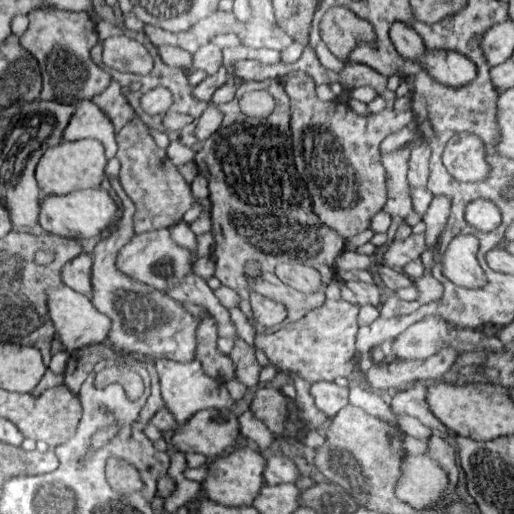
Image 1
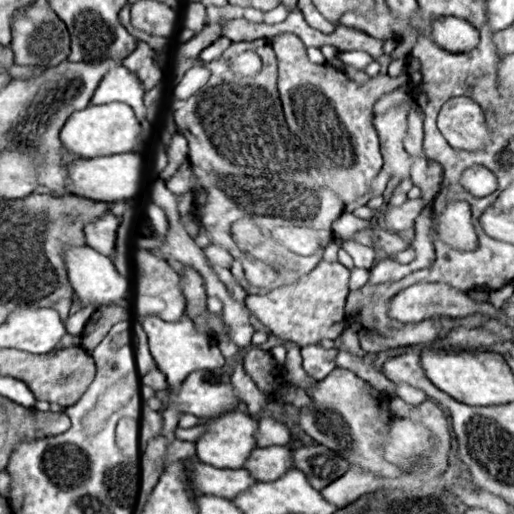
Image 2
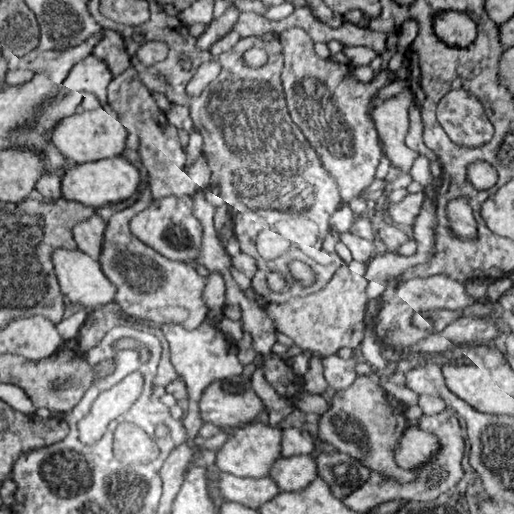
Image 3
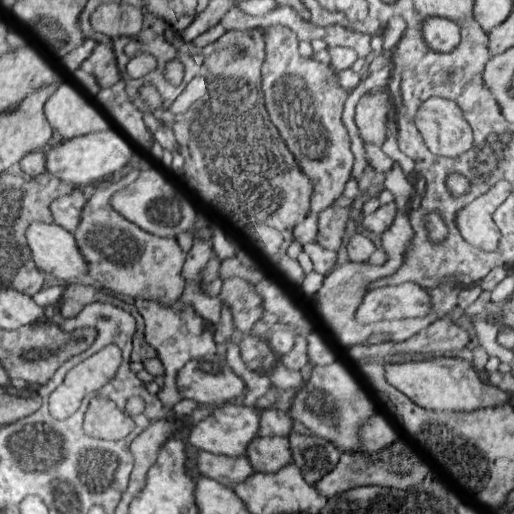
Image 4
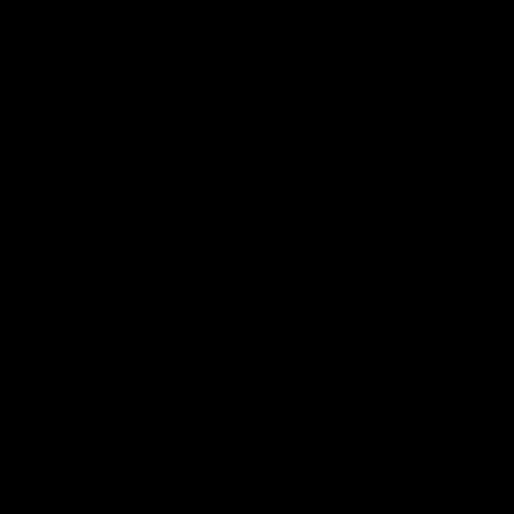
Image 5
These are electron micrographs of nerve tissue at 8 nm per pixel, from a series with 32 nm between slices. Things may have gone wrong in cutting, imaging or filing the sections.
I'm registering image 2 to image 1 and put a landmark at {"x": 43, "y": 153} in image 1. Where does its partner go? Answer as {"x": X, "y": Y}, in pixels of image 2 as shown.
{"x": 68, "y": 115}

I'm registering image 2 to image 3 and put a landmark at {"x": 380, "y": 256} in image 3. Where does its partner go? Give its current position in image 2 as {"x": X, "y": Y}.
{"x": 381, "y": 263}

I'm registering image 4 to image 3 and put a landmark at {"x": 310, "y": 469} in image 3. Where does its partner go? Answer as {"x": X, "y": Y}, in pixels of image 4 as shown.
{"x": 282, "y": 451}

